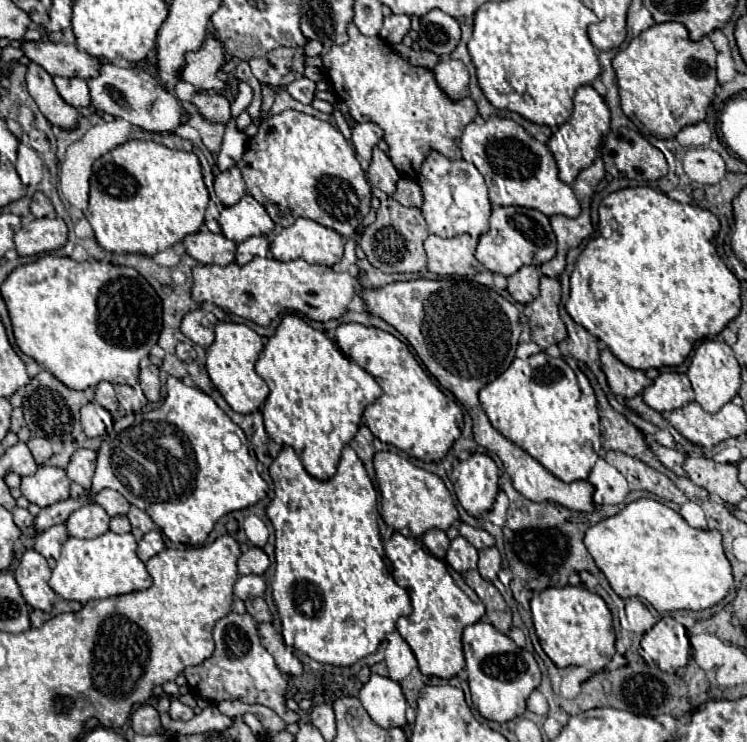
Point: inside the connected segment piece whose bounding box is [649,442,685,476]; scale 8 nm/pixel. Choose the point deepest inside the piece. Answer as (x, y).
(673, 459)

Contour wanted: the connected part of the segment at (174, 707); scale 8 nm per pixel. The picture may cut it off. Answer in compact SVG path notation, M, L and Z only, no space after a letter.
M171 698L171 708L169 708L169 716L173 718L173 720L191 720L193 716L195 716L195 712L189 708L189 706L185 706L185 704L181 704L177 698Z

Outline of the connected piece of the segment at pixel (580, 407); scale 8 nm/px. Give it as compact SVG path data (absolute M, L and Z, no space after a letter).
M545 352L529 356L527 360L515 358L513 364L499 378L489 382L479 392L479 400L493 428L497 428L507 440L531 454L553 476L563 482L587 480L591 468L595 466L595 460L599 458L597 451L602 447L597 400L589 380L581 378L575 370L571 370L571 366L563 358L551 358Z

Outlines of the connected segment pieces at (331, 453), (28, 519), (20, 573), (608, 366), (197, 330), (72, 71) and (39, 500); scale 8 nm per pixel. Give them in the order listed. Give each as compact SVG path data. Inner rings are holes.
M295 314L285 316L277 326L275 336L267 340L255 364L255 372L267 382L271 390L261 412L269 438L279 446L291 446L313 478L329 480L337 470L341 450L353 440L357 428L362 424L363 410L381 396L381 388L375 378L359 368L351 358L347 358L331 338L319 330L313 330L303 318Z
M15 508L15 510L13 510L13 520L15 520L15 524L17 524L21 530L27 530L27 528L33 526L33 516L31 516L31 512L25 510L25 508Z
M27 550L21 556L19 566L15 568L15 578L19 582L25 602L45 612L51 610L51 602L55 598L55 592L47 584L49 576L51 576L51 568L47 560L35 550Z
M609 348L601 350L601 370L607 376L611 392L621 398L635 398L643 392L643 388L653 384L653 380L649 380L645 372L629 368L623 362L619 362Z
M197 308L187 312L187 316L183 318L181 332L195 344L209 348L215 340L215 326L217 326L217 318L211 312Z
M23 42L25 56L45 68L51 76L63 78L83 78L89 80L99 74L103 64L101 58L95 58L87 52L79 52L75 44L61 42Z
M39 466L33 476L21 478L21 492L29 502L47 508L69 498L69 484L71 482L63 468Z

